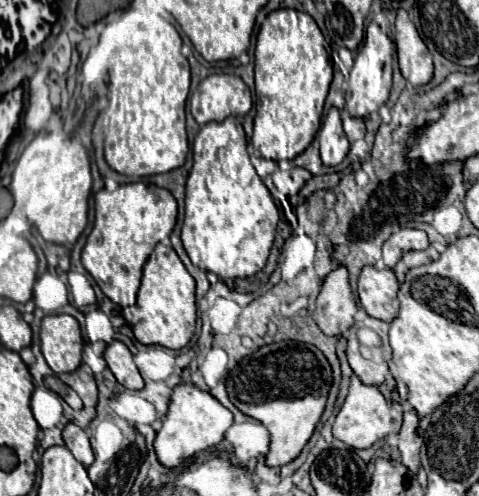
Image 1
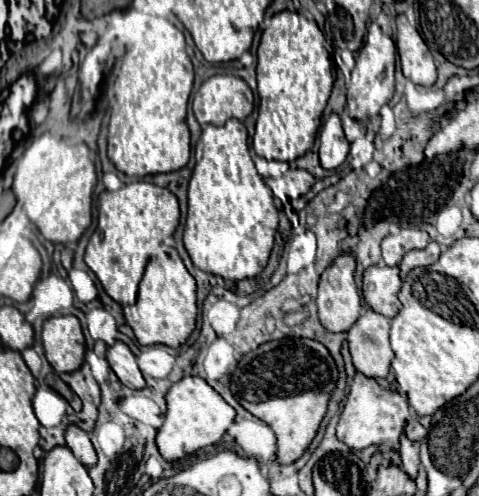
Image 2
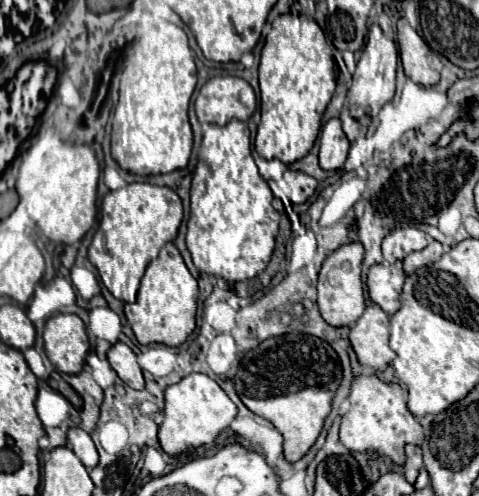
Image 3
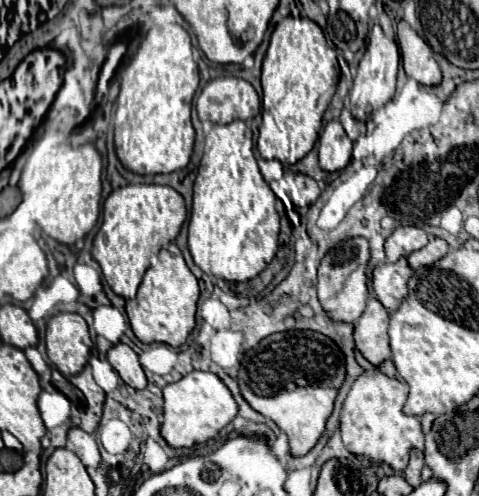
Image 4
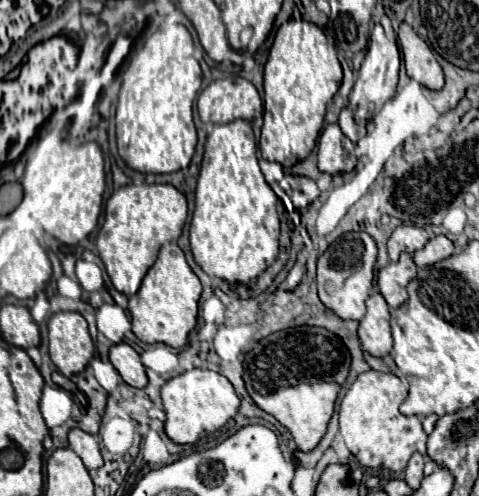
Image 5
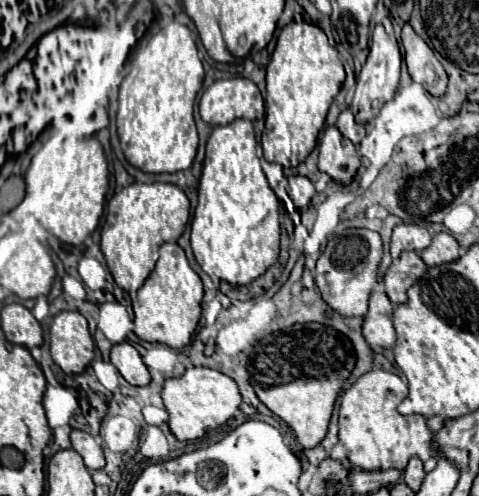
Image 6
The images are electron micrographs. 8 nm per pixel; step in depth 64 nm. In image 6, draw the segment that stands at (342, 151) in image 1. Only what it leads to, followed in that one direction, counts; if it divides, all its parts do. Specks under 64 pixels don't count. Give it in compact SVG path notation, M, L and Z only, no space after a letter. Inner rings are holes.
M328 126L318 149L320 172L328 174L340 186L348 186L360 168L360 156L356 154L354 144L344 138L336 126Z

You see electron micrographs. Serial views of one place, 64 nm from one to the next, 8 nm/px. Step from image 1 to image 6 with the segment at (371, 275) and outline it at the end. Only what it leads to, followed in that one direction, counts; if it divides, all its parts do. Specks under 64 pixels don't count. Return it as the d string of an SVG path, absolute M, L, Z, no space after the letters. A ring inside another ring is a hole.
M404 252L396 264L392 264L384 276L386 294L394 304L402 304L406 298L406 290L424 276L426 264L420 260L418 252Z

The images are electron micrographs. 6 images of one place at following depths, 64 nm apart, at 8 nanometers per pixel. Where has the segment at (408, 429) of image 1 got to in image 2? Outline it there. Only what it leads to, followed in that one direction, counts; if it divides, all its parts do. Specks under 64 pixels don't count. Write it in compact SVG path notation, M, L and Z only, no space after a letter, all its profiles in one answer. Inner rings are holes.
M406 436L400 440L400 458L402 458L402 468L408 472L408 476L414 480L420 468L420 456L418 456L418 442L410 442Z

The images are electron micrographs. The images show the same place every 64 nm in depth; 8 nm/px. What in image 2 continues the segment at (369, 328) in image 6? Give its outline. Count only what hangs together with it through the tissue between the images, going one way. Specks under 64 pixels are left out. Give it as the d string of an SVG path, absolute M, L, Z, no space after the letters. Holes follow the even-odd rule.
M363 304L356 324L348 330L348 344L354 366L364 376L384 378L388 374L394 356L388 344L388 330L390 320Z

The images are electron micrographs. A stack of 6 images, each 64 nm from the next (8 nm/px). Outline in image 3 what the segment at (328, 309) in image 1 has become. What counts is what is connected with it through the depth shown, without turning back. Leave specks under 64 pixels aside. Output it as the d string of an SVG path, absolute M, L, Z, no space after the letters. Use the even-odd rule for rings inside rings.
M348 242L336 248L324 262L318 274L318 308L322 318L332 326L352 326L366 308L366 296L362 286L362 260L364 246L360 242Z

